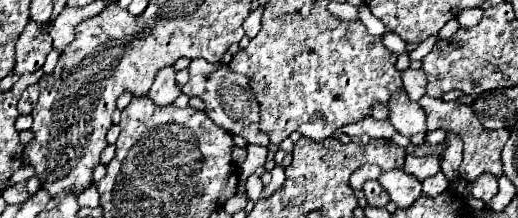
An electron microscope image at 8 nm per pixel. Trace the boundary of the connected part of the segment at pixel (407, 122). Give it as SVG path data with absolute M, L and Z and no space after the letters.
M398 90L392 94L388 102L388 120L402 136L414 136L418 132L428 132L426 128L426 112L420 104L410 102L404 90Z

